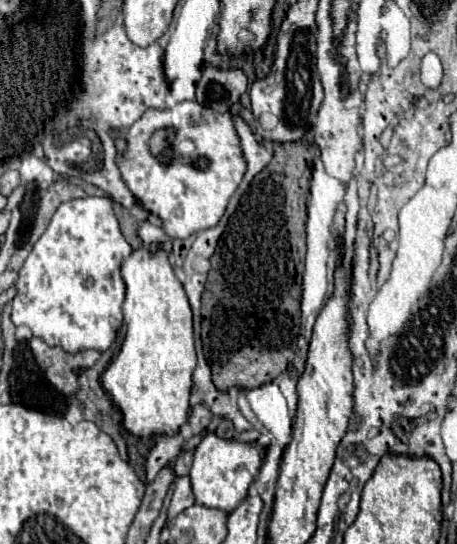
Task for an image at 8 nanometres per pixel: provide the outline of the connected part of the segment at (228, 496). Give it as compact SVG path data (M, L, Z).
M214 433L206 435L202 443L196 447L194 463L190 469L190 483L192 493L196 499L196 505L210 507L210 509L222 509L226 513L234 511L248 493L248 487L252 485L254 477L258 475L264 461L264 451L258 449L256 443L240 443L240 441L224 441L216 437Z

